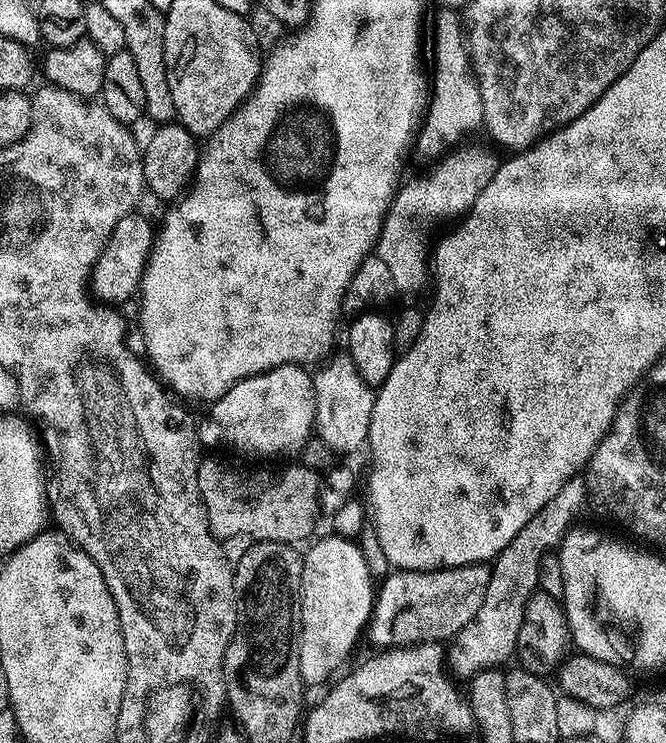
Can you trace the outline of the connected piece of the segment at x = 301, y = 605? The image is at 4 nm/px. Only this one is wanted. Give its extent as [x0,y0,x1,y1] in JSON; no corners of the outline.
[296,534,374,686]

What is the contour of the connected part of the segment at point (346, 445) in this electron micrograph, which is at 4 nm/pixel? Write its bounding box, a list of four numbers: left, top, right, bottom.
[312,354,376,453]

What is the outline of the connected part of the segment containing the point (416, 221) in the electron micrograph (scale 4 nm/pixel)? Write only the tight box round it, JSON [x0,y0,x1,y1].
[374,151,497,293]

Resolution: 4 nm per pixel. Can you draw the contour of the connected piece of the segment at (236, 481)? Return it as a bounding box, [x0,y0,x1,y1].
[198,454,320,546]

